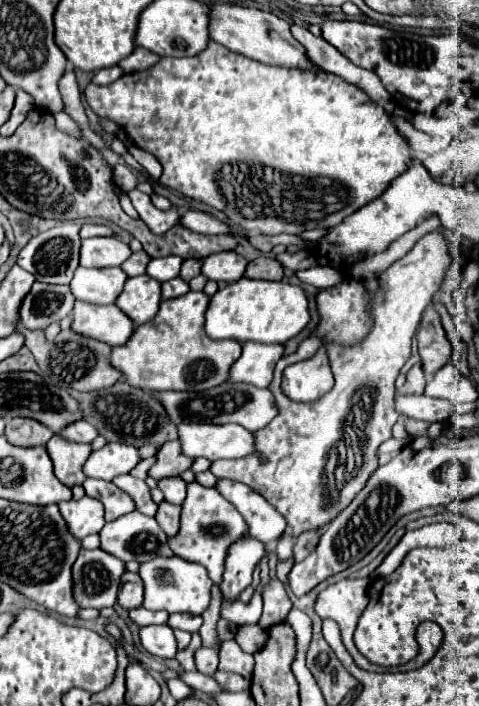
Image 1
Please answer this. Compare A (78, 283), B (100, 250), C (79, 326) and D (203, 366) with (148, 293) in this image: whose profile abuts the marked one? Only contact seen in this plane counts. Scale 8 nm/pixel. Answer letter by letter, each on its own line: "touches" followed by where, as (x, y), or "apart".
A: touches (121, 291)
B: apart
C: touches (125, 314)
D: touches (153, 317)

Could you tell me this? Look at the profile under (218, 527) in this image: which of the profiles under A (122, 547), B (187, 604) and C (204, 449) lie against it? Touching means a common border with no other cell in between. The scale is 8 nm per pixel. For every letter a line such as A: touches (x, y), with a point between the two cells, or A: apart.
A: touches (170, 546)
B: touches (197, 564)
C: apart

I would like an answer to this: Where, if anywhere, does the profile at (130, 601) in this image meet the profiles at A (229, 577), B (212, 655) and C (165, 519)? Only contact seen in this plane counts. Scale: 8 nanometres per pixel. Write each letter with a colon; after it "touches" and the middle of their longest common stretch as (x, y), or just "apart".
A: apart
B: apart
C: apart

